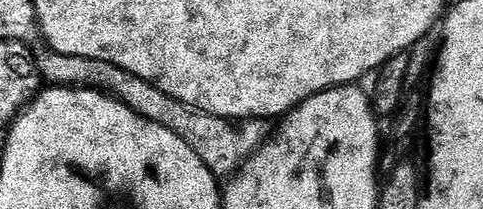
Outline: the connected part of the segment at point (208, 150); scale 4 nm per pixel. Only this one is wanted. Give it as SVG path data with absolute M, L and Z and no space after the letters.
M48 49L42 51L42 55L38 54L35 59L42 80L50 79L48 82L53 85L96 89L102 93L108 93L114 99L120 99L122 103L126 103L134 113L143 116L144 119L171 129L171 133L178 135L201 159L201 162L213 172L214 176L221 177L225 174L228 176L233 173L235 169L233 142L237 139L237 131L233 128L236 126L230 120L220 119L217 115L208 115L206 111L197 111L194 107L188 107L185 103L175 101L171 97L167 97L167 93L151 86L147 81L143 81L107 61L61 55L57 51Z

